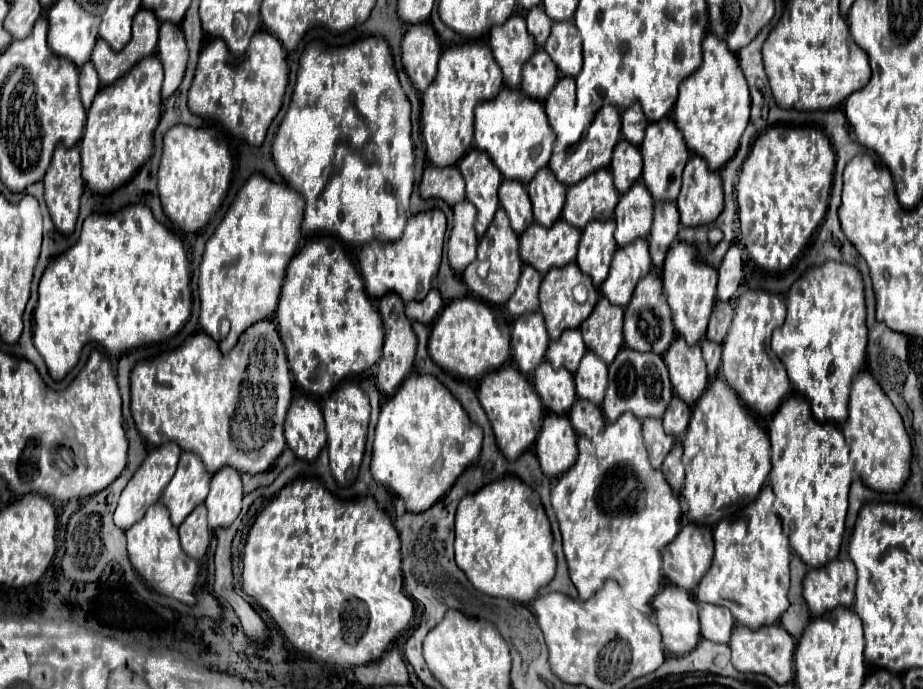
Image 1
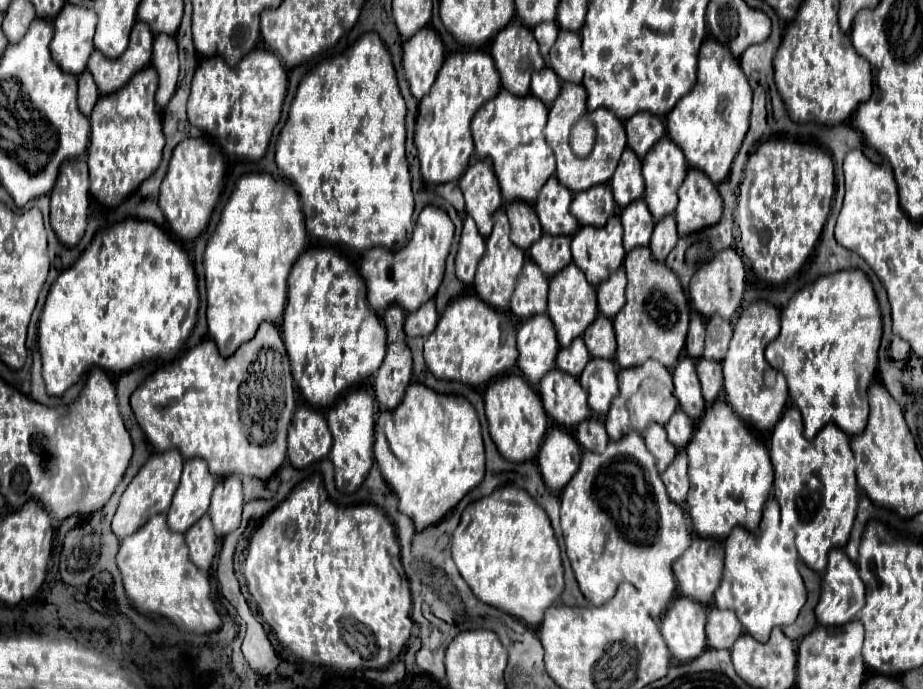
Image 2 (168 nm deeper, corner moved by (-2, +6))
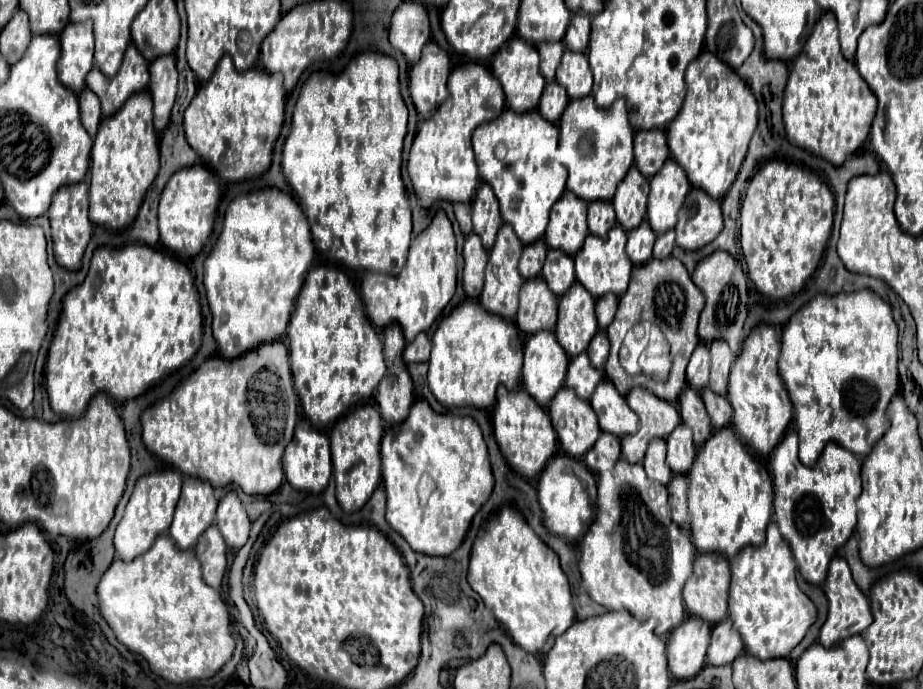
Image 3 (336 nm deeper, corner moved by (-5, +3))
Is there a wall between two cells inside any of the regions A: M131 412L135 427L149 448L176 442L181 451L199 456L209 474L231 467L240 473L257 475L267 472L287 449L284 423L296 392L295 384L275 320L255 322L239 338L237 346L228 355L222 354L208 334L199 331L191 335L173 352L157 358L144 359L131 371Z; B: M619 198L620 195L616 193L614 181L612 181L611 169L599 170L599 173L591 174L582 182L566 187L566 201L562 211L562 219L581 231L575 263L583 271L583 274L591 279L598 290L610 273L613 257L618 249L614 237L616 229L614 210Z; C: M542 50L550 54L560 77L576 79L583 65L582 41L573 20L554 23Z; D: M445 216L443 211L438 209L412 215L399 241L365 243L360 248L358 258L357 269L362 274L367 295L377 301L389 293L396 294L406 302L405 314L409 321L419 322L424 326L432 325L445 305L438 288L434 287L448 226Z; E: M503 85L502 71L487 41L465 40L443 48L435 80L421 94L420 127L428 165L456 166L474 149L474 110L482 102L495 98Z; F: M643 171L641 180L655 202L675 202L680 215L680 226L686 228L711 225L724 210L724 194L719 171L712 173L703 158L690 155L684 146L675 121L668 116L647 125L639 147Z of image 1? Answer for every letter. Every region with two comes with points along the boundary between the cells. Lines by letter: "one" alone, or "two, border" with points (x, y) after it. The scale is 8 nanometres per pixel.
A: one
B: two, border (613, 219), (606, 219), (604, 221), (593, 220), (582, 231)
C: one
D: two, border (433, 286), (421, 301), (411, 300), (406, 303)
E: one
F: two, border (691, 156), (681, 172), (681, 186), (675, 201)

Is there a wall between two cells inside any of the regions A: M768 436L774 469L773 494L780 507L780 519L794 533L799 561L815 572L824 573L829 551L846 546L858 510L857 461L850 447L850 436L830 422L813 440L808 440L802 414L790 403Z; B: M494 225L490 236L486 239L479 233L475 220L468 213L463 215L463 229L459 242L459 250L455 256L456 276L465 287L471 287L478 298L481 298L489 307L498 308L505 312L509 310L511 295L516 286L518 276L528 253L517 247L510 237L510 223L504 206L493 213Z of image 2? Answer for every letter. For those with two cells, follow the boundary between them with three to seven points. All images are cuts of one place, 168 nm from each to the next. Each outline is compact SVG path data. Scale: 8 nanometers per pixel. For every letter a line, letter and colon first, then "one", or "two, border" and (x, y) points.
A: one
B: two, border (486, 239), (484, 251), (477, 262), (471, 286)

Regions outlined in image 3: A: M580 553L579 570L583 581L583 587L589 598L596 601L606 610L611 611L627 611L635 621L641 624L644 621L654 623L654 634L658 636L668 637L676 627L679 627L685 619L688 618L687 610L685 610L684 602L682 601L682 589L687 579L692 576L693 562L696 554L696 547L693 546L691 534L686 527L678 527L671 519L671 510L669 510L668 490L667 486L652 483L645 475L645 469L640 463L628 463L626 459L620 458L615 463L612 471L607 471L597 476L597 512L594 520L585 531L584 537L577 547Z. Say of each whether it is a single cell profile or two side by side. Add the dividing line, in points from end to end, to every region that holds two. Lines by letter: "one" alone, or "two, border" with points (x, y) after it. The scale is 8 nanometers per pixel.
A: one

